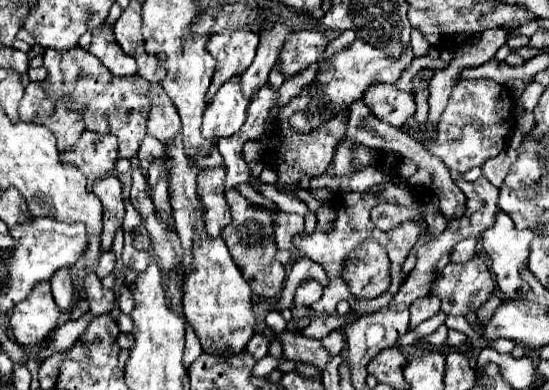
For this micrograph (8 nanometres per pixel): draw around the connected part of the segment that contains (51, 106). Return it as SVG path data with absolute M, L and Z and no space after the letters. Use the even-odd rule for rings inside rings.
M29 83L19 105L21 121L45 125L57 137L57 147L73 147L79 135L85 131L83 119L77 111L67 111L63 101L51 101L43 97L41 83Z

